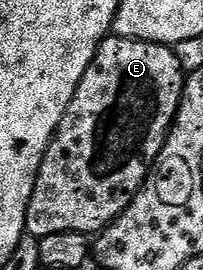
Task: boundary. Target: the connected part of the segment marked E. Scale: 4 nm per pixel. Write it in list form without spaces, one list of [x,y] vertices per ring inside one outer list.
[[[107,36],[97,47],[93,63],[89,63],[89,71],[81,75],[81,83],[41,159],[27,208],[26,236],[38,239],[57,235],[57,231],[98,235],[112,225],[139,194],[152,167],[159,160],[159,152],[175,124],[183,98],[184,80],[183,68],[172,46]]]

